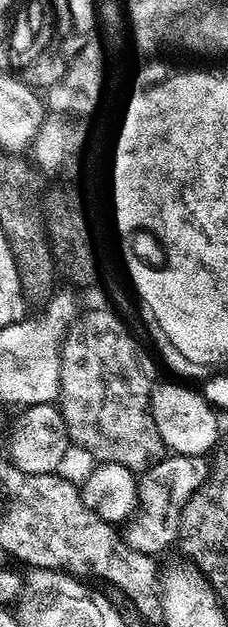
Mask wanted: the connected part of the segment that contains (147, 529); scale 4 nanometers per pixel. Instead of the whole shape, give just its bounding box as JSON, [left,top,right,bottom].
[125,453,209,556]

